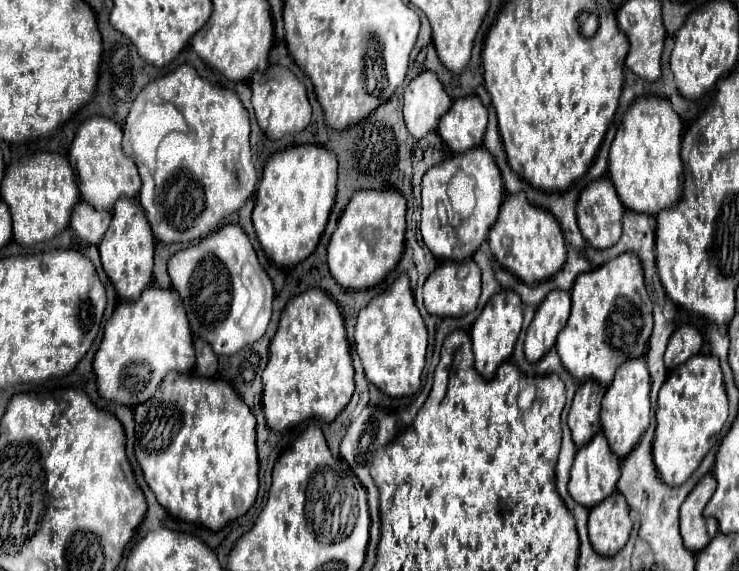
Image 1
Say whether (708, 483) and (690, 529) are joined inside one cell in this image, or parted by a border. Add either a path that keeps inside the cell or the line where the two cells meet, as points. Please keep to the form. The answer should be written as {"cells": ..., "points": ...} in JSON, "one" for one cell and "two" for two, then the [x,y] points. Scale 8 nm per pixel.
{"cells":"one","points":[[688,516],[688,528]]}

